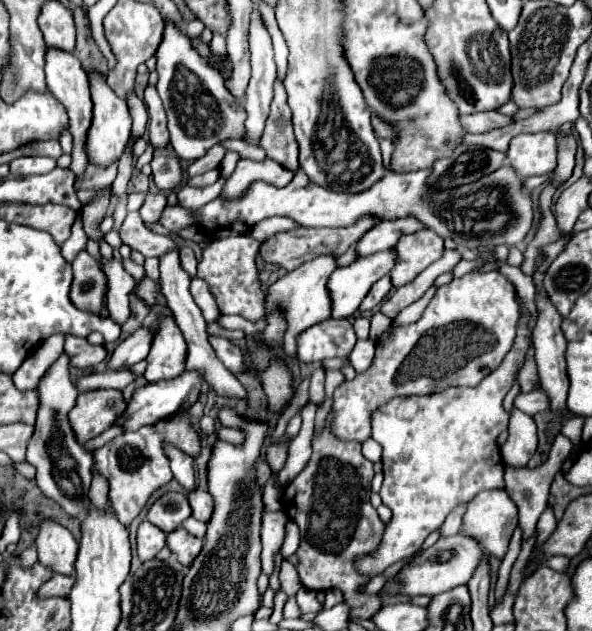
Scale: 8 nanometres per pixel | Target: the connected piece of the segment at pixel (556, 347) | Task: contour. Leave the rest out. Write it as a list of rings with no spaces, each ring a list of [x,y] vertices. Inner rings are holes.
[[[536,289],[536,309],[538,309],[538,319],[532,329],[532,343],[534,343],[534,359],[538,365],[540,385],[542,385],[542,391],[548,395],[550,411],[560,413],[560,417],[564,419],[564,415],[566,415],[564,405],[566,405],[566,393],[568,393],[568,375],[566,375],[566,361],[564,361],[566,339],[560,329],[564,317],[560,317],[560,313],[552,305],[552,301],[548,301],[548,297],[542,295],[538,289]]]

